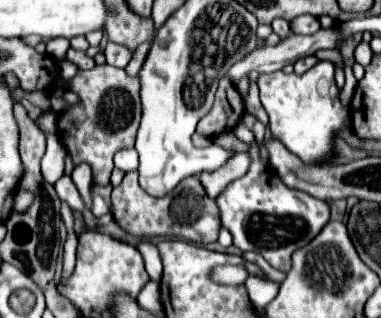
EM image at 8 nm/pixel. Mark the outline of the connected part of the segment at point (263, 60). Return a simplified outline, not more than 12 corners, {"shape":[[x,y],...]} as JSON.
{"shape":[[337,28],[291,34],[255,48],[229,68],[237,86],[245,74],[271,74],[317,50],[335,48]]}

